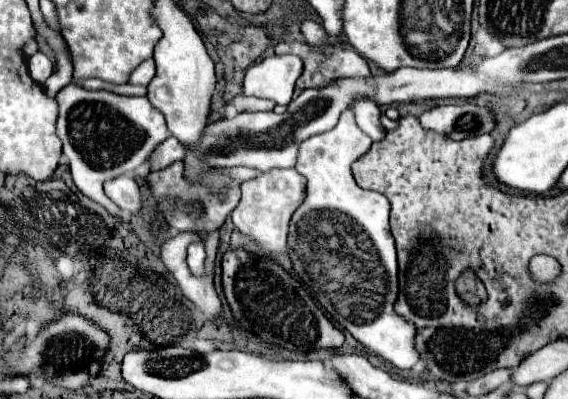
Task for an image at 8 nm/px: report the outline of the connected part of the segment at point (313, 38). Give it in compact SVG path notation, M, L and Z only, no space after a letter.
M306 20L306 22L302 22L300 30L302 30L302 34L304 34L304 38L306 38L306 42L308 42L310 46L324 46L326 32L322 30L320 24L316 24L316 22L312 22L312 20Z

